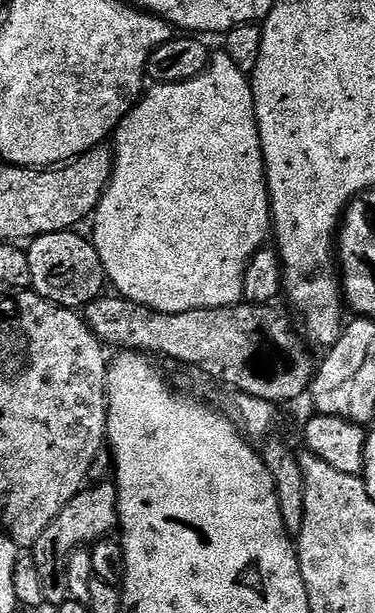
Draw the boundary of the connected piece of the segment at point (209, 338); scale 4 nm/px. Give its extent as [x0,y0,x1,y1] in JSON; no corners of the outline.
[85,293,317,405]

